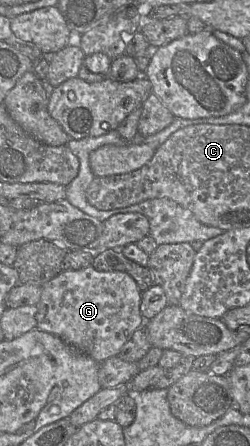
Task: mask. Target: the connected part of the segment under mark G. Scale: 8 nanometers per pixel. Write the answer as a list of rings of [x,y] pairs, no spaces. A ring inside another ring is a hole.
[[[92,266],[77,271],[63,270],[42,286],[41,299],[37,304],[36,329],[58,336],[74,349],[102,364],[118,356],[134,332],[146,323],[140,311],[141,300],[142,292],[128,273],[98,271]]]

